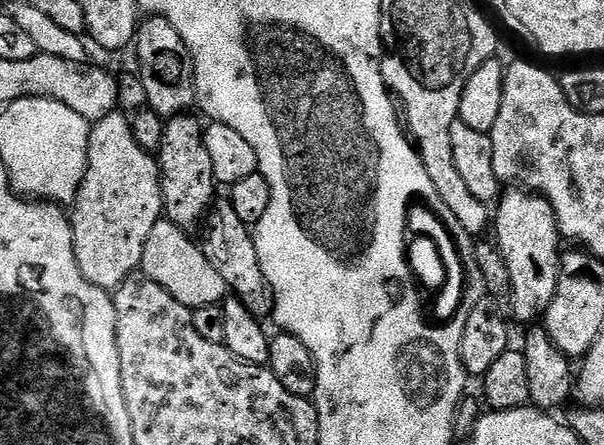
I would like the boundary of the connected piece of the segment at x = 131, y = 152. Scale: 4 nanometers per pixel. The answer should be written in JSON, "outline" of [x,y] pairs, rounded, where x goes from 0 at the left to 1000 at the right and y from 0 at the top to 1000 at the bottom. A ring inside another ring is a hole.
{"outline":[[[195,247],[177,256],[177,265],[159,272],[147,301],[147,353],[141,400],[118,467],[121,551],[131,607],[137,607],[137,616],[152,638],[175,652],[194,649],[207,627],[232,604],[237,553],[250,517],[257,517],[257,499],[270,492],[272,465],[262,353],[227,317],[215,263],[205,249]]]}

